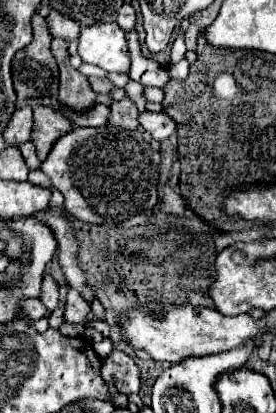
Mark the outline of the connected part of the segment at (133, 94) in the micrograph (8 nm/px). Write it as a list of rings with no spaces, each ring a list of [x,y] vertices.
[[[128,81],[128,85],[124,87],[124,91],[126,91],[126,95],[136,103],[136,107],[140,109],[140,111],[144,111],[146,109],[146,99],[144,99],[144,87],[140,85],[140,83],[136,83],[136,81]]]

